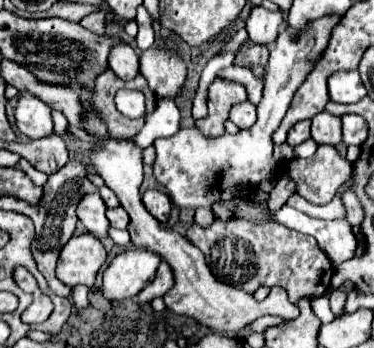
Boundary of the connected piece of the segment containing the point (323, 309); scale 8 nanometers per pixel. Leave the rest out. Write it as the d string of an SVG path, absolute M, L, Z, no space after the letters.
M326 292L324 296L312 300L312 310L314 310L314 314L322 320L322 324L330 324L330 322L336 318L336 316L332 314L332 310L330 310L330 304L328 304L328 292Z

